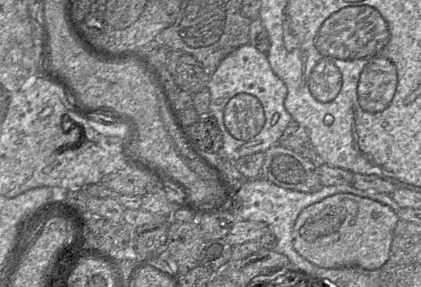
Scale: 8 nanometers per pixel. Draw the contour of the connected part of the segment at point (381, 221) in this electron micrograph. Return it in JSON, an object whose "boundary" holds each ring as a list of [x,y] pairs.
{"boundary":[[[337,193],[301,211],[293,227],[293,246],[318,267],[357,266],[374,270],[389,259],[393,230],[398,221],[396,212],[385,204],[350,193]]]}

